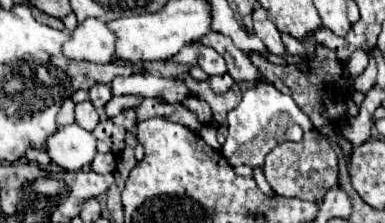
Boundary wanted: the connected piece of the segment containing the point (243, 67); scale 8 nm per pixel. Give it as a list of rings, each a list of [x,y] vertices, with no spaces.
[[[210,31],[204,39],[204,45],[212,45],[228,63],[228,73],[234,77],[234,81],[248,81],[248,79],[260,79],[258,69],[252,65],[250,57],[240,51],[232,39],[228,39],[226,35],[220,35],[216,31]]]

